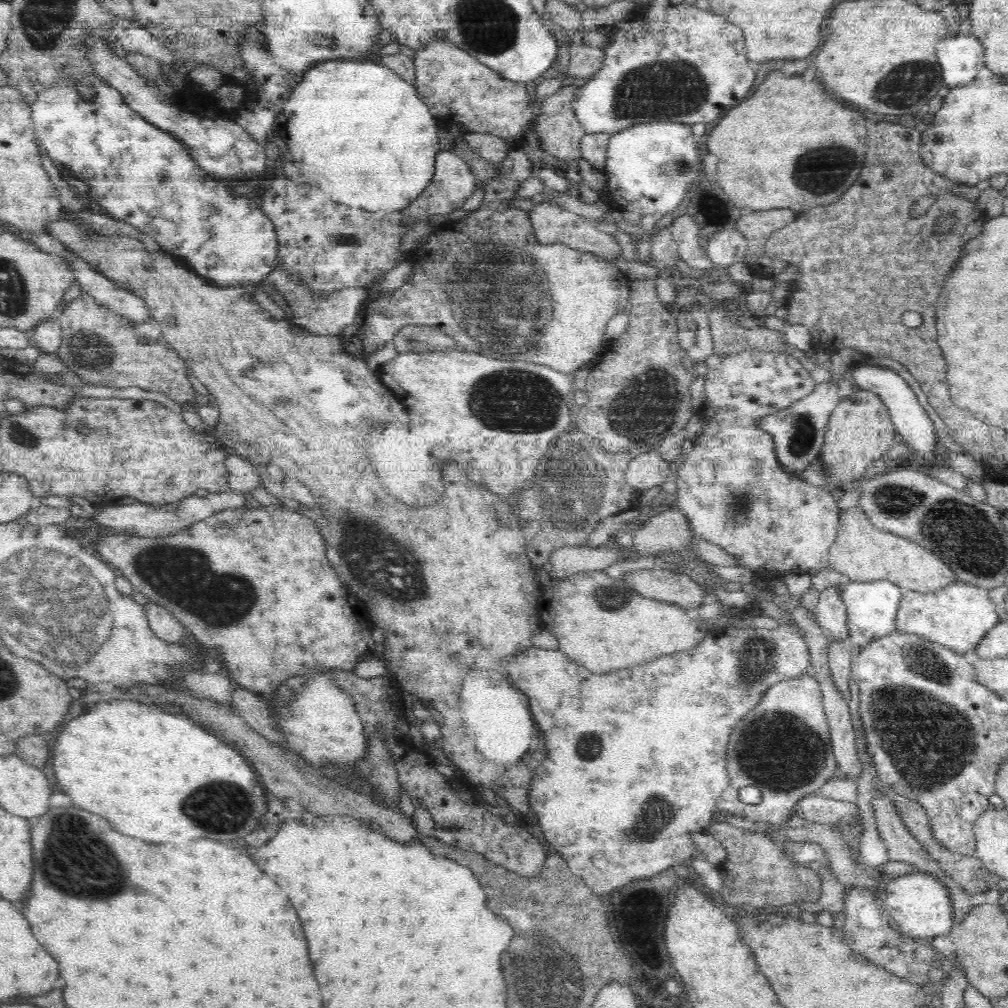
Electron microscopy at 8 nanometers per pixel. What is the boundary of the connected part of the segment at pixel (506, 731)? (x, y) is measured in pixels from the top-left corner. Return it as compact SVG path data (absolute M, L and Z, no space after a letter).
M486 670L468 672L460 692L460 706L464 712L464 722L476 734L477 751L492 763L508 767L508 764L530 760L536 752L540 734L534 728L526 696L508 686L500 676L488 674Z

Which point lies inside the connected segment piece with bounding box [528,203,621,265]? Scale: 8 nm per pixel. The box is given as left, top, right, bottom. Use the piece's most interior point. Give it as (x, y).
(551, 224)

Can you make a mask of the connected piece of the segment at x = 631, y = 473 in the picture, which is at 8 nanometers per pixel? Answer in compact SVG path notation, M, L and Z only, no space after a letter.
M656 450L631 460L626 469L626 483L639 493L671 480L673 472L671 462L663 460Z

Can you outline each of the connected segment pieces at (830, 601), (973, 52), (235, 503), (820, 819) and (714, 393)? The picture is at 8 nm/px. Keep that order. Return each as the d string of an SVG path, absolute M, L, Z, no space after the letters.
M842 583L828 588L820 593L820 599L814 610L817 625L829 633L829 642L834 640L848 641L849 632L847 624L847 612L840 599Z
M962 30L957 35L947 36L936 44L938 64L942 68L944 84L964 86L976 79L984 68L984 47L968 31Z
M231 489L226 492L210 492L205 497L192 495L175 503L161 505L160 508L147 506L146 503L124 504L121 506L97 505L97 512L92 520L100 524L102 528L108 528L116 533L158 538L178 534L184 528L199 523L200 520L208 519L208 516L216 515L216 512L242 509L245 506L244 504L246 504L246 498L243 495L243 490Z
M814 793L798 801L794 814L812 823L843 823L855 821L859 818L859 808L853 801L832 800L822 798Z
M744 350L744 352L734 352L734 354L715 354L715 352L712 352L708 356L706 364L707 376L704 386L706 400L697 411L702 419L703 427L701 433L694 438L692 451L686 456L686 460L679 466L676 474L673 476L673 481L676 483L677 488L671 497L673 507L686 515L690 528L698 539L707 540L724 549L725 552L728 552L728 554L735 558L735 566L748 568L756 576L764 580L770 581L782 576L782 574L819 574L821 570L829 567L830 549L832 548L832 543L836 540L838 522L840 522L838 516L841 510L838 508L838 503L831 495L830 490L814 487L812 484L801 480L801 477L788 475L784 472L784 468L782 468L776 453L774 453L772 435L759 429L759 420L763 416L788 408L796 400L800 400L808 393L811 393L817 384L810 378L808 371L804 369L800 361L786 352L758 352L757 350Z

